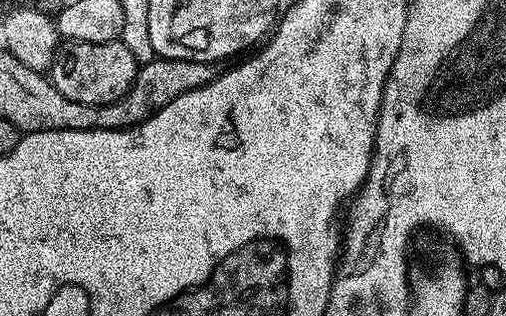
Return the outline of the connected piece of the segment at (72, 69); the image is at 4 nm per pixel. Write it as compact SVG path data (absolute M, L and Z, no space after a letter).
M120 39L113 42L69 40L60 43L59 51L55 53L55 61L49 69L49 79L57 91L73 102L108 104L125 98L139 72L139 65Z

